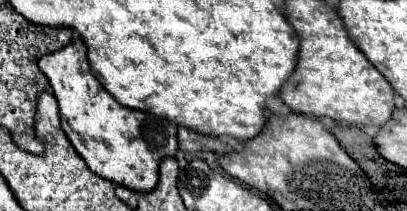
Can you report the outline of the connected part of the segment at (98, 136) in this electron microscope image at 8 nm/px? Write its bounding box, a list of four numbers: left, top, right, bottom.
[38,39,178,193]

